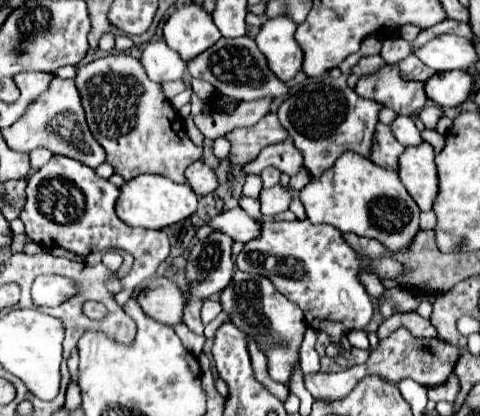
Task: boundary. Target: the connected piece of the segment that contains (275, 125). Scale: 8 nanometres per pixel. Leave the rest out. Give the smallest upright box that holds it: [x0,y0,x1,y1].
[226,114,288,166]

